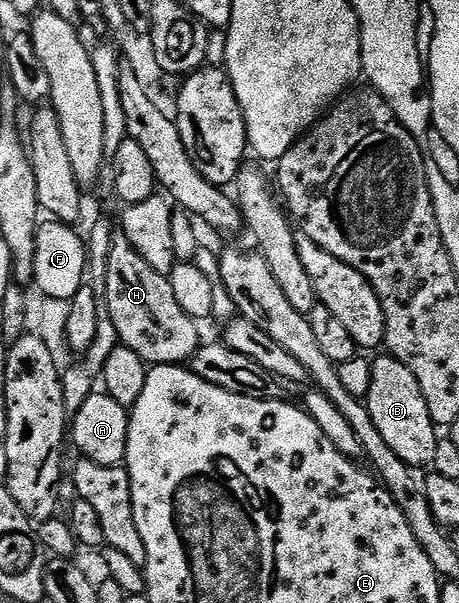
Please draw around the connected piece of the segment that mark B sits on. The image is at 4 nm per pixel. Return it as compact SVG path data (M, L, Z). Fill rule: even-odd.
M388 355L372 358L371 385L363 398L369 409L371 419L387 442L387 447L403 459L410 467L417 465L428 466L435 455L435 447L439 440L438 426L433 424L431 415L427 411L427 403L423 399L423 391L419 391L419 383L411 371L403 363Z

